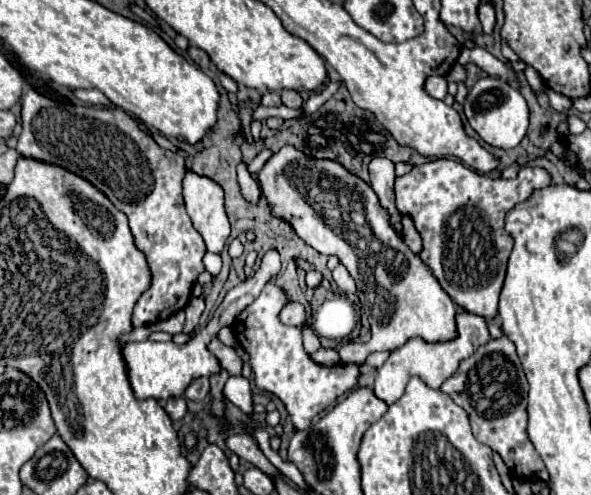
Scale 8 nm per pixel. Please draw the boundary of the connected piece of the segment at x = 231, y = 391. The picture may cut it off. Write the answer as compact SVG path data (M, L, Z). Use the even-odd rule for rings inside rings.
M230 376L226 386L224 386L224 396L238 406L244 414L252 414L252 392L250 392L250 384L244 376Z

